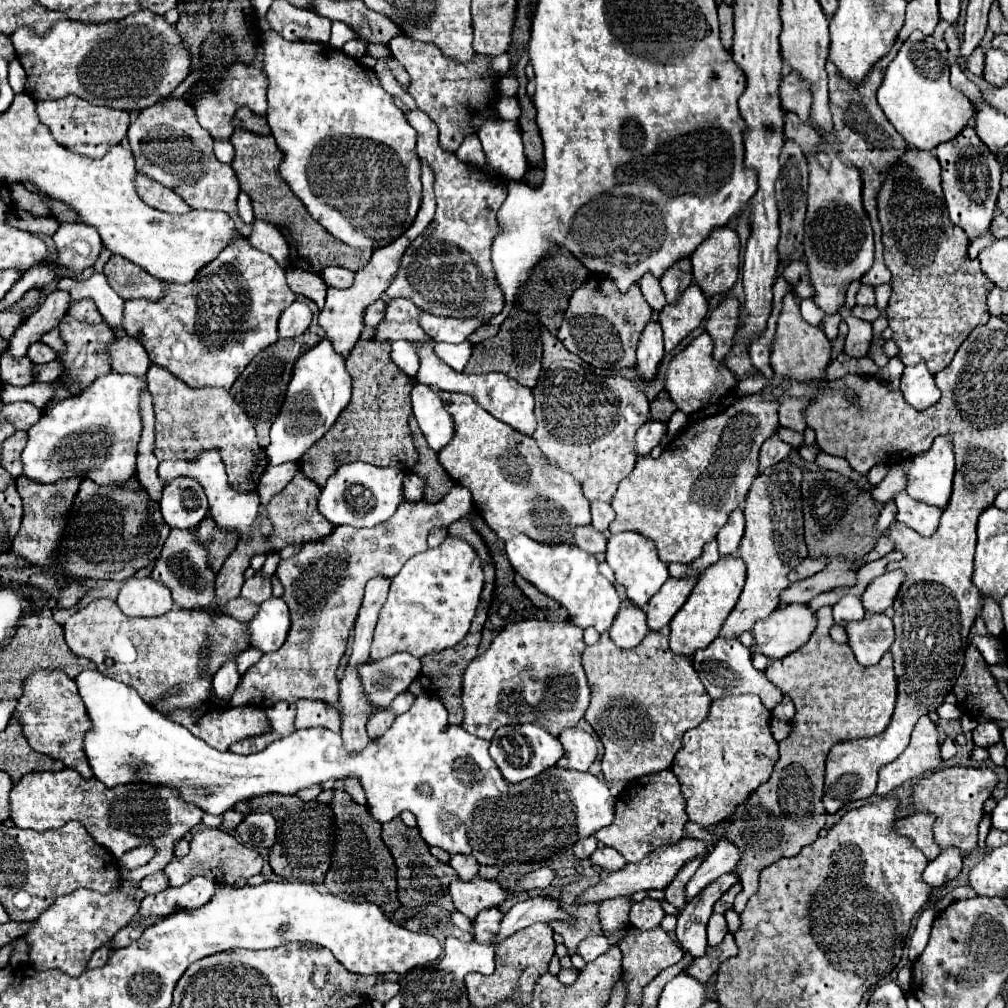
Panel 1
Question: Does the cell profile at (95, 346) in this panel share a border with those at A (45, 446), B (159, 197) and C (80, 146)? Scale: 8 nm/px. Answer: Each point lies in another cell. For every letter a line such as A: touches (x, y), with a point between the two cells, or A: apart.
A: touches (95, 379)
B: apart
C: apart

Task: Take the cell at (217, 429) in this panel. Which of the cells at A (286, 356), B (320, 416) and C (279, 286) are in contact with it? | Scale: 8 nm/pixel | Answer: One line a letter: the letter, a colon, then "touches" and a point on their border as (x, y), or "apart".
A: touches (249, 418)
B: touches (266, 456)
C: touches (186, 383)

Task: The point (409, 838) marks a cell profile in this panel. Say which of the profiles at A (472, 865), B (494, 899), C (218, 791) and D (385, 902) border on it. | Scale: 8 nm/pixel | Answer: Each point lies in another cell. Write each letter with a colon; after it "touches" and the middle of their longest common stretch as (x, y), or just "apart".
A: touches (454, 871)
B: touches (451, 883)
C: touches (422, 836)
D: touches (394, 863)

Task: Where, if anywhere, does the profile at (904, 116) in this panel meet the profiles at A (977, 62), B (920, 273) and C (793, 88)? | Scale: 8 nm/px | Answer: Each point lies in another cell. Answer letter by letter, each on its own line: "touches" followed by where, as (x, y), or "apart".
A: apart
B: touches (918, 149)
C: apart

